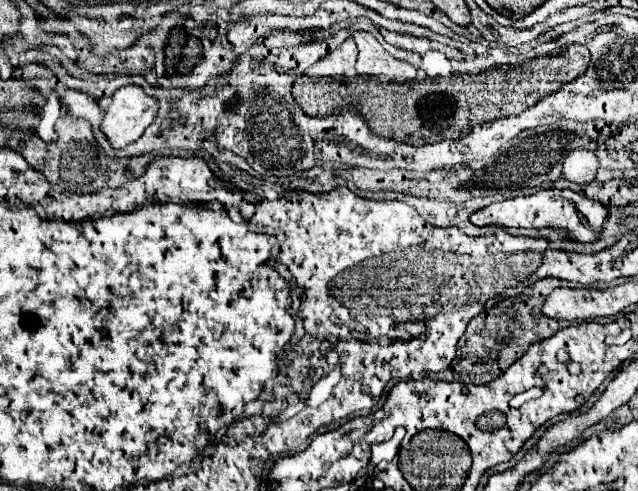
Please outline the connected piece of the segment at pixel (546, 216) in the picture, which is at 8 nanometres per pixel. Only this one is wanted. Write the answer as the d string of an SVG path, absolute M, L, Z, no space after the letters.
M540 190L532 196L520 196L490 204L470 216L474 226L514 226L514 228L544 228L544 226L558 226L572 232L572 238L580 242L594 242L600 234L602 222L606 218L606 208L599 200L584 198L570 190Z

